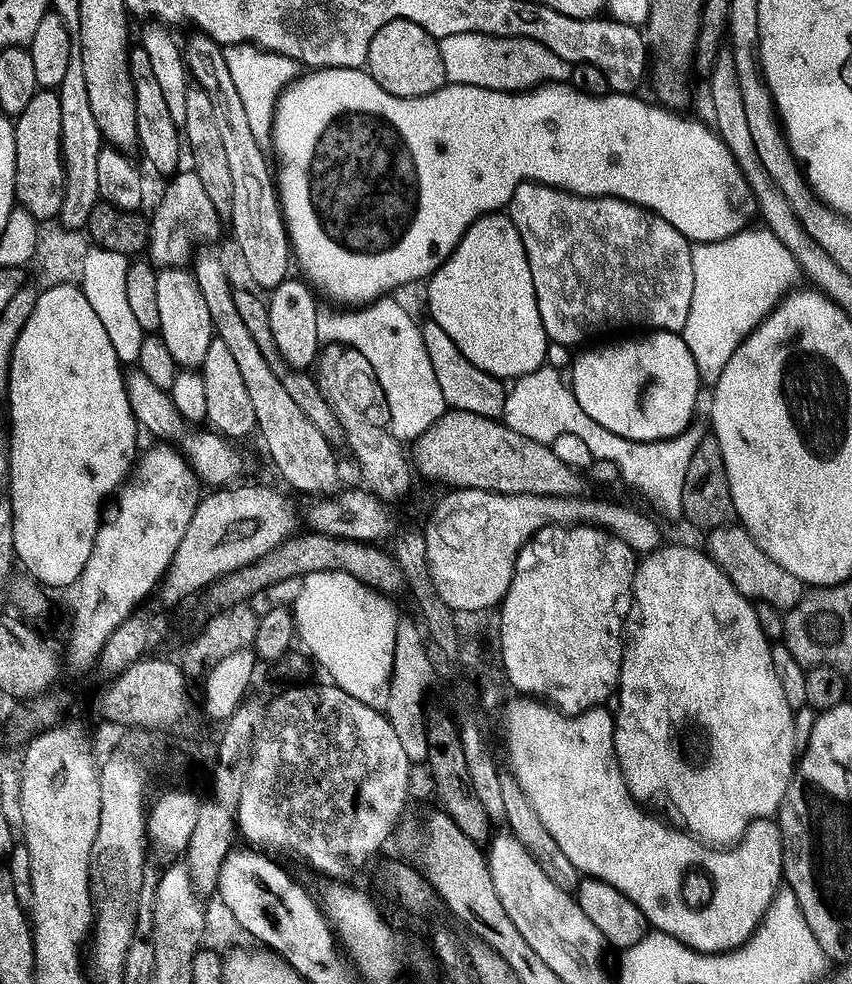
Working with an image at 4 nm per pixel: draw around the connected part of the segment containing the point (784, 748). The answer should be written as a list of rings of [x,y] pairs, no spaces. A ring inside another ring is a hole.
[[[667,544],[641,555],[636,566],[632,583],[632,608],[628,611],[626,621],[620,687],[618,699],[615,701],[616,708],[614,707],[616,721],[614,750],[626,786],[637,804],[641,806],[657,804],[660,808],[668,807],[681,820],[679,823],[697,840],[709,846],[731,846],[744,835],[744,831],[755,820],[766,820],[779,813],[780,804],[784,801],[788,784],[792,781],[792,774],[798,763],[794,710],[790,702],[786,702],[786,693],[782,690],[782,682],[778,682],[778,674],[774,674],[772,644],[758,626],[758,614],[753,601],[746,599],[736,589],[734,582],[726,578],[724,571],[709,558],[707,552],[699,547],[696,549],[687,548],[684,544]]]

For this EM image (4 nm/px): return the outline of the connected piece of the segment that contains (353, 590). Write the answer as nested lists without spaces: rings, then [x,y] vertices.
[[[336,571],[311,573],[303,577],[301,593],[294,603],[295,635],[299,643],[308,647],[307,655],[313,661],[316,659],[328,671],[327,679],[331,683],[346,690],[346,694],[354,694],[358,702],[366,702],[366,706],[381,710],[388,707],[396,646],[398,611],[391,602],[387,595],[368,587],[350,573]]]

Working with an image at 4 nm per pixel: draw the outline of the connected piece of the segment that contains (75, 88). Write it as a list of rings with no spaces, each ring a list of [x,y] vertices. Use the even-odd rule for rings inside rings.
[[[74,50],[70,54],[70,66],[62,77],[58,89],[62,106],[62,150],[60,161],[64,164],[64,197],[58,217],[59,227],[80,230],[87,225],[90,210],[94,210],[100,200],[98,194],[98,154],[102,147],[102,137],[94,113],[90,110],[90,97],[86,90],[86,73],[82,70],[82,54]]]

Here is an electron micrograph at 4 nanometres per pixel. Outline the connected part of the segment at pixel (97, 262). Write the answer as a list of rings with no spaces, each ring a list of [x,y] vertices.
[[[95,246],[89,247],[83,263],[83,273],[79,287],[84,290],[86,302],[98,316],[106,330],[106,338],[114,348],[114,354],[120,359],[121,365],[135,365],[140,358],[142,342],[146,333],[138,326],[134,313],[130,311],[130,302],[126,299],[126,274],[128,273],[129,257],[114,254],[114,250],[102,250]]]

